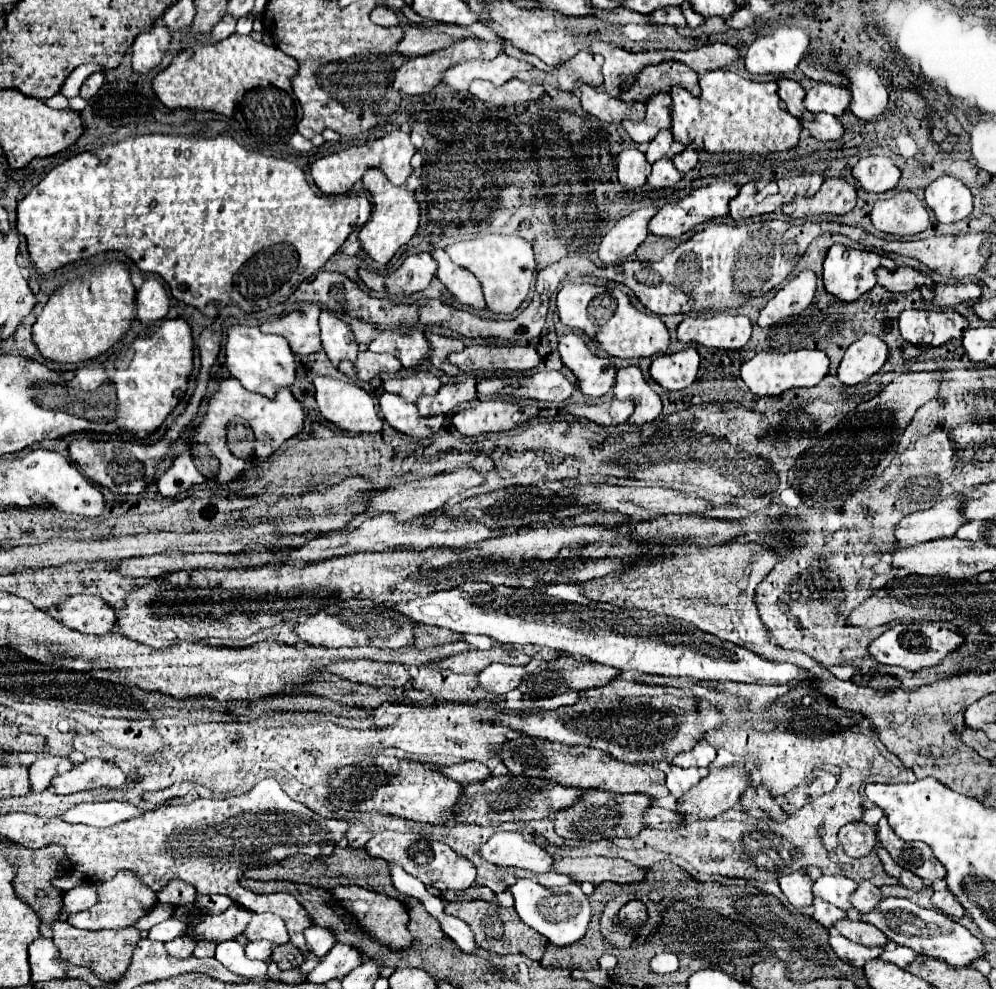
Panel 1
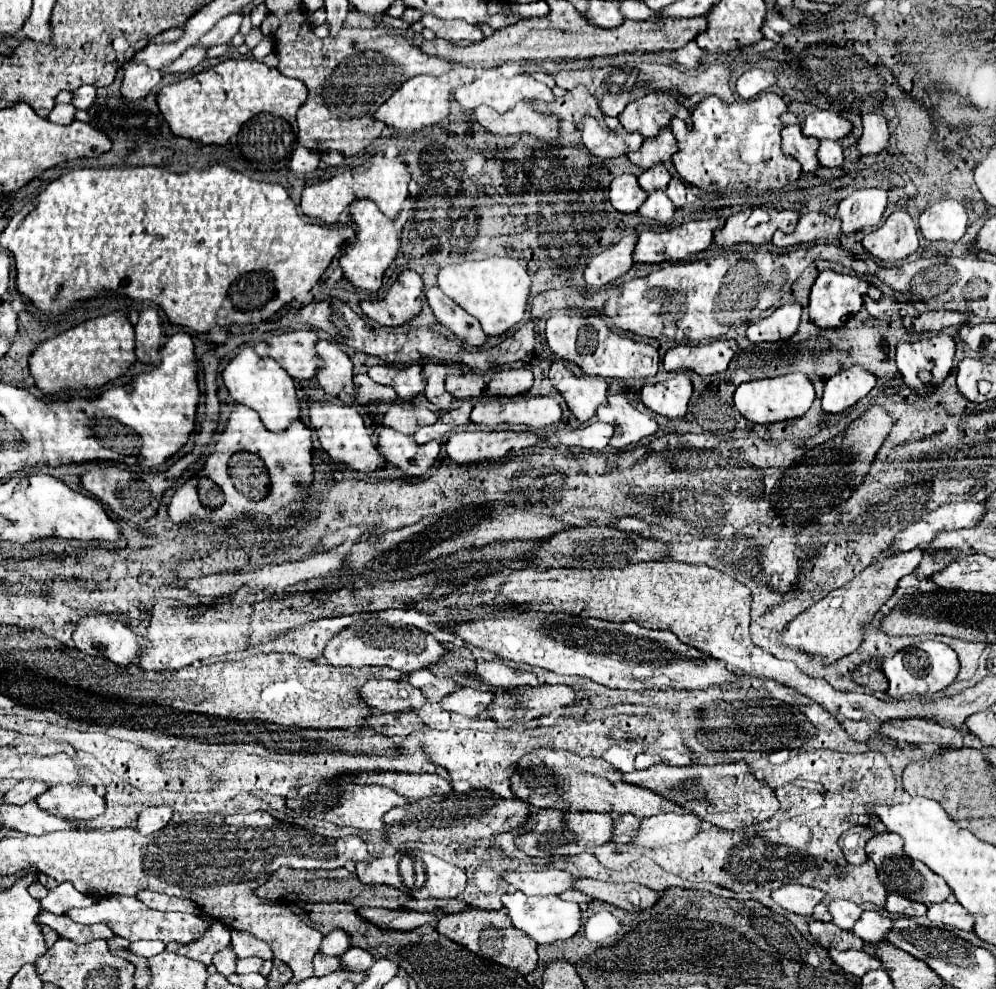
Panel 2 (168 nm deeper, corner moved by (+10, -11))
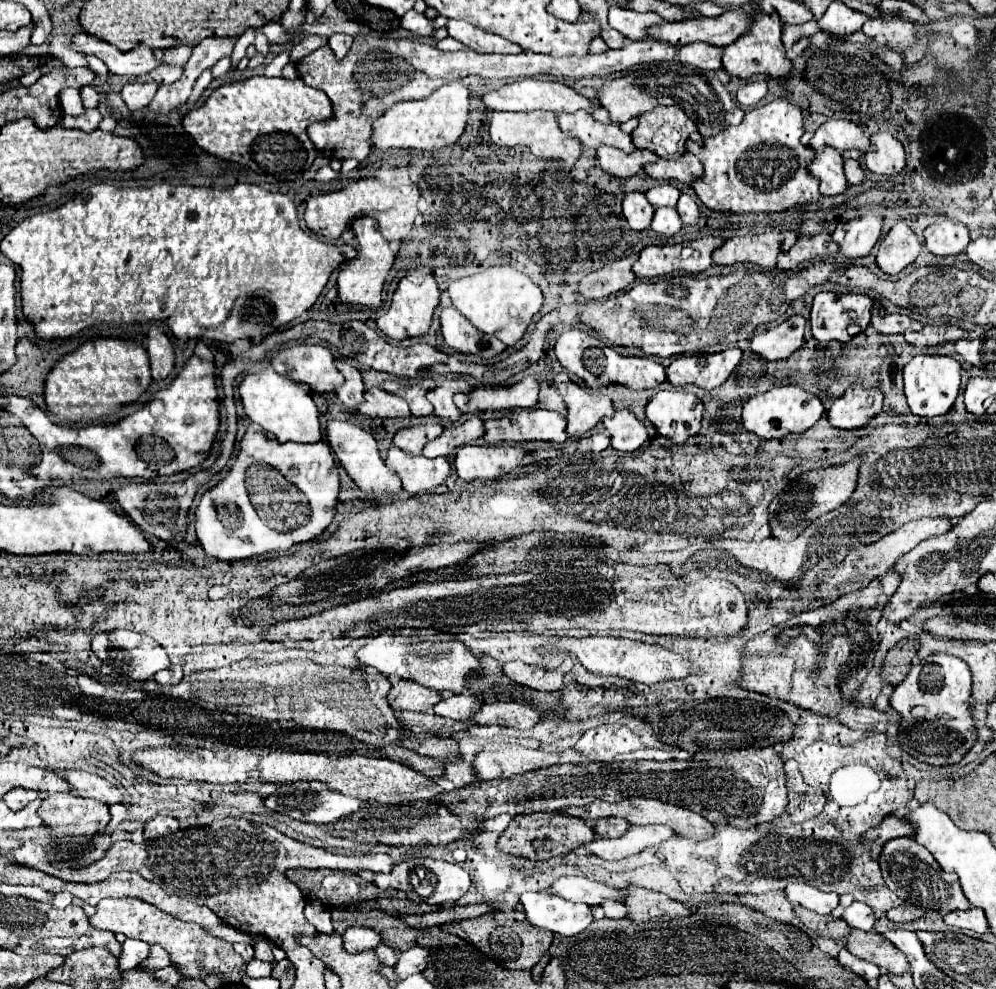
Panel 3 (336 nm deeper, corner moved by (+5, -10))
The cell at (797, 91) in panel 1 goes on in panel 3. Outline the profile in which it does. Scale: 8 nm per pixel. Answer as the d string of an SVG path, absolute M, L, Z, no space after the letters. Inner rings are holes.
M825 148L821 152L815 152L815 160L809 164L813 176L819 180L819 190L825 196L837 196L845 194L847 190L847 178L843 172L843 158L837 150Z

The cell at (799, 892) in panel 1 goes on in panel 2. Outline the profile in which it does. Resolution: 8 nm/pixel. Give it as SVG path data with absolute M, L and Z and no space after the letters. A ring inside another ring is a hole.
M782 885L772 891L772 899L790 913L810 917L812 909L824 899L824 893L806 885Z

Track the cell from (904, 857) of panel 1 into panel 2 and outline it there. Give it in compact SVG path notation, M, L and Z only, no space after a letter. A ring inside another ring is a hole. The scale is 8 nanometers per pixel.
M876 833L868 843L866 843L866 853L868 857L874 861L876 869L878 869L878 877L882 881L882 885L902 897L908 897L912 901L920 901L920 903L940 903L952 897L950 887L946 885L946 881L942 877L938 877L936 873L932 873L924 863L910 859L904 851L902 851L902 839L894 833Z

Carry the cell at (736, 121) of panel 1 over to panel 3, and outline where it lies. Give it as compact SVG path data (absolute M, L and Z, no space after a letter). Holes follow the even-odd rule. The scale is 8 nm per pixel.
M773 100L745 112L739 126L729 126L721 134L707 138L705 146L687 142L687 150L699 156L705 176L693 182L699 200L715 212L785 212L795 206L815 204L821 194L817 178L809 170L815 152L801 144L801 110L787 100Z

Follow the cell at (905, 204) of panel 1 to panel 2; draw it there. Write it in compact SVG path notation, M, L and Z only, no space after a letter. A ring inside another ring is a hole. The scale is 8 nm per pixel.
M894 211L882 227L864 235L862 245L882 261L898 261L918 249L918 227L908 211Z

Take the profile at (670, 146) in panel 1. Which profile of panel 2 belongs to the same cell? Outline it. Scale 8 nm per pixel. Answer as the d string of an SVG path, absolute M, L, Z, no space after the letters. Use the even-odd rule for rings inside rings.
M652 165L650 169L646 169L640 177L640 187L644 191L654 191L654 189L666 189L668 181L670 181L670 173L666 169L666 165Z

